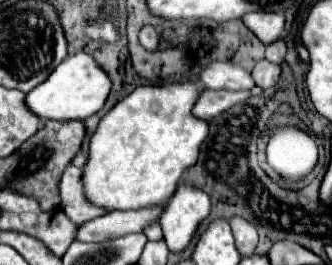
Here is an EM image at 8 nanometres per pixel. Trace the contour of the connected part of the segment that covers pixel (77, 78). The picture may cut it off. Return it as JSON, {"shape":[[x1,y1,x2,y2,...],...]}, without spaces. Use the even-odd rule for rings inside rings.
{"shape":[[74,54,68,56,50,76,46,82,36,86,34,90,28,92,28,108,38,114,40,118,46,120,84,120,92,114,96,114,104,104,110,94,112,80,108,74,96,66,96,60,92,56,84,54]]}

